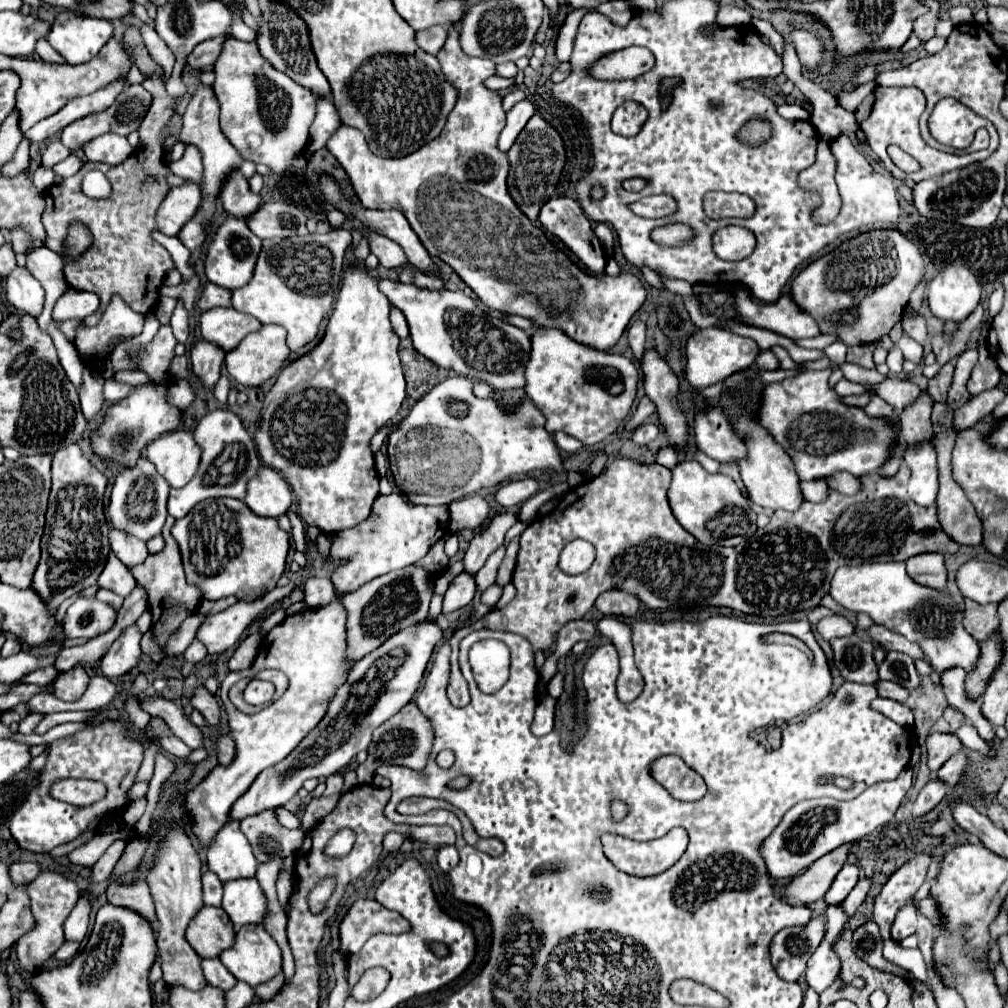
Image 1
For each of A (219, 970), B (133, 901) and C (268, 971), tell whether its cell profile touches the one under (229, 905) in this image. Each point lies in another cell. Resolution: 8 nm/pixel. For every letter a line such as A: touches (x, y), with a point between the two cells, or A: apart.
A: apart
B: apart
C: touches (249, 923)

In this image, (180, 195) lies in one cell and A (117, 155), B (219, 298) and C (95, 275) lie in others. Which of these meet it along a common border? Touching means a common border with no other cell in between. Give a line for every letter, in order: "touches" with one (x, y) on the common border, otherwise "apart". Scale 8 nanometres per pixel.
A: apart
B: apart
C: touches (157, 208)

